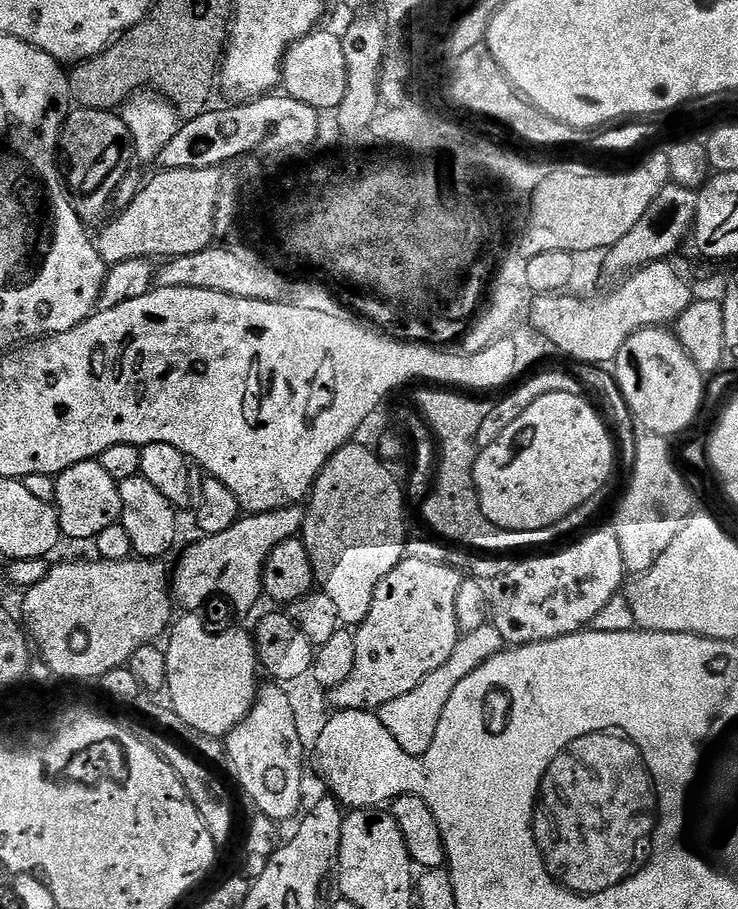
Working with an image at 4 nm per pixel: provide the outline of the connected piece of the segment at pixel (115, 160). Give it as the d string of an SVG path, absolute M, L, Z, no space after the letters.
M82 107L69 111L62 136L62 156L68 159L68 168L72 171L67 173L66 187L74 197L76 212L81 220L105 219L104 211L108 203L113 203L116 187L126 174L125 169L120 167L127 162L128 154L130 158L128 128L115 111Z

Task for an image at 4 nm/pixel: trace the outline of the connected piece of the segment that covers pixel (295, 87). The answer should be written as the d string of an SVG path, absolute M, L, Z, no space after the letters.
M314 30L308 36L303 36L288 49L282 69L282 88L298 102L306 102L306 106L314 106L317 110L335 110L346 95L345 51L342 50L341 37L336 32L320 31Z

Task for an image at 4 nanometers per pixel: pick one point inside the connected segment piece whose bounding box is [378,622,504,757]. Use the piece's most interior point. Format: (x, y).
(413, 719)

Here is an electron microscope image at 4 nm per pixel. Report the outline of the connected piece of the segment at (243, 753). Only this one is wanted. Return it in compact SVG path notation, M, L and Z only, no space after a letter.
M268 682L265 688L263 685L257 691L256 699L252 701L252 709L246 714L246 718L242 718L242 722L238 722L238 726L234 726L234 730L228 733L226 743L228 743L228 760L232 763L232 772L236 775L241 790L252 799L253 809L277 822L290 819L304 800L306 749L299 740L290 701L279 683Z

